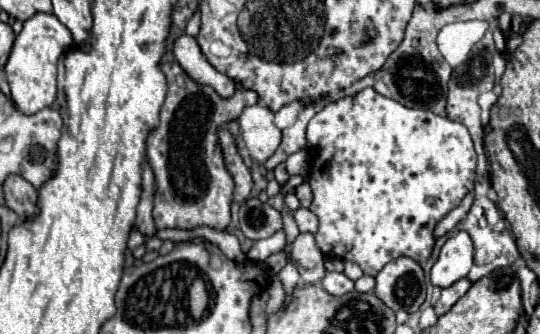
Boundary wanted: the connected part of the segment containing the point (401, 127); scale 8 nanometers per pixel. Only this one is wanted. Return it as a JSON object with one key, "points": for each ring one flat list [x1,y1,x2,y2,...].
{"points":[[367,88,355,96,343,98,339,102,333,102,329,106,325,106,321,112,317,112,309,126,307,126,307,140,309,146,315,148,313,150,313,164,309,168,309,176,307,182,313,190,313,204,311,204,311,212,317,214,319,218,319,232,315,234,317,246,321,248,321,252,329,258,341,258,341,260,353,260,361,266,361,270,367,276,375,276,387,262,407,256,415,262,427,262,431,258,433,246,435,246,435,226,453,210,461,204,463,196,473,188,475,182,475,166,477,166,477,154,473,150,473,140,469,136,469,130,459,124,453,122,445,116,437,116,433,112,425,112,425,110,417,110,417,108,407,108,391,98,385,98,381,94,377,94,373,88]]}

